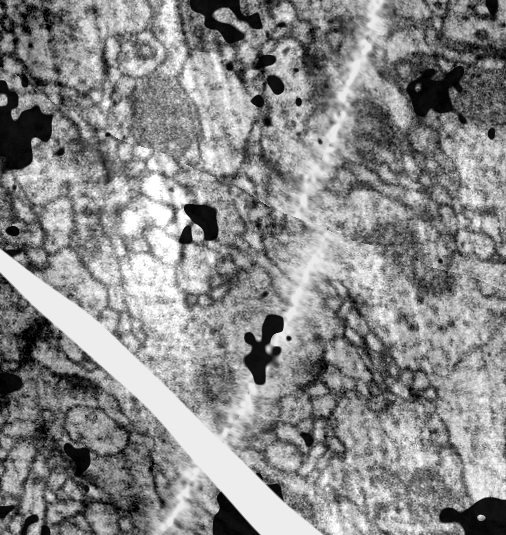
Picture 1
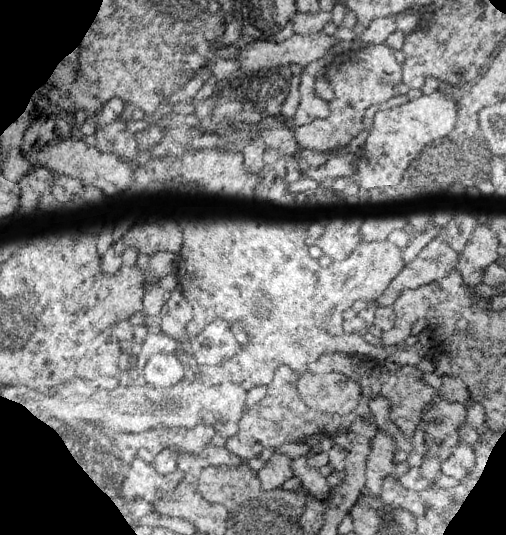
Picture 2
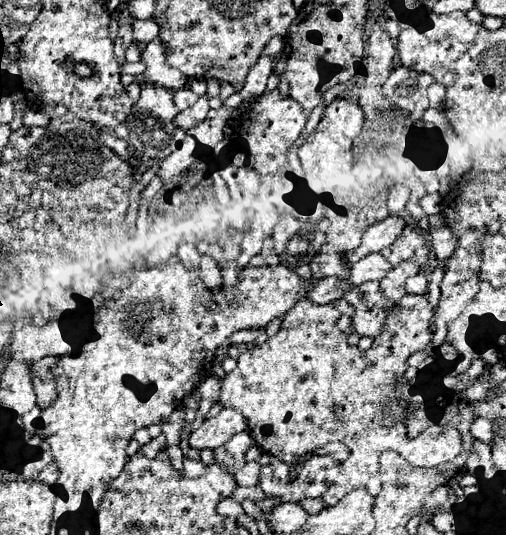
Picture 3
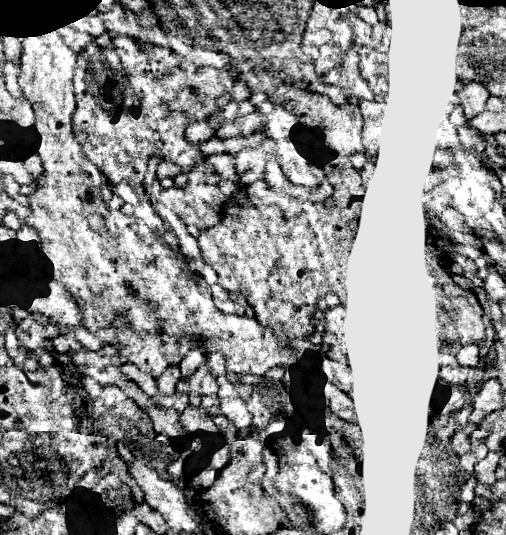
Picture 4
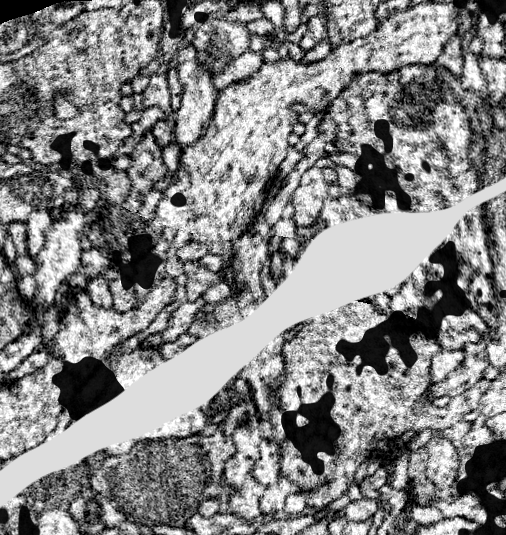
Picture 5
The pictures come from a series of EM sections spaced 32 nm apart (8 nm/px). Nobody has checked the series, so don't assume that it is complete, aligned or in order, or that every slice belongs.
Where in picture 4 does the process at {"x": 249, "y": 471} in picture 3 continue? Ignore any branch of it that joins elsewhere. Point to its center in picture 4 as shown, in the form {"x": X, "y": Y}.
{"x": 223, "y": 162}

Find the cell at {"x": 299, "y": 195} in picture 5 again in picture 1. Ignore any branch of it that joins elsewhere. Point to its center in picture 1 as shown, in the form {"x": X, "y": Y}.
{"x": 341, "y": 353}

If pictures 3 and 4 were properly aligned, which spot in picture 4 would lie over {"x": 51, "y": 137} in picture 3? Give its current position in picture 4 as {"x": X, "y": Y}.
{"x": 17, "y": 494}

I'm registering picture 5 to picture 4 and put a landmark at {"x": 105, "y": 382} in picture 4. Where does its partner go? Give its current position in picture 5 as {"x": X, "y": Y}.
{"x": 129, "y": 178}

